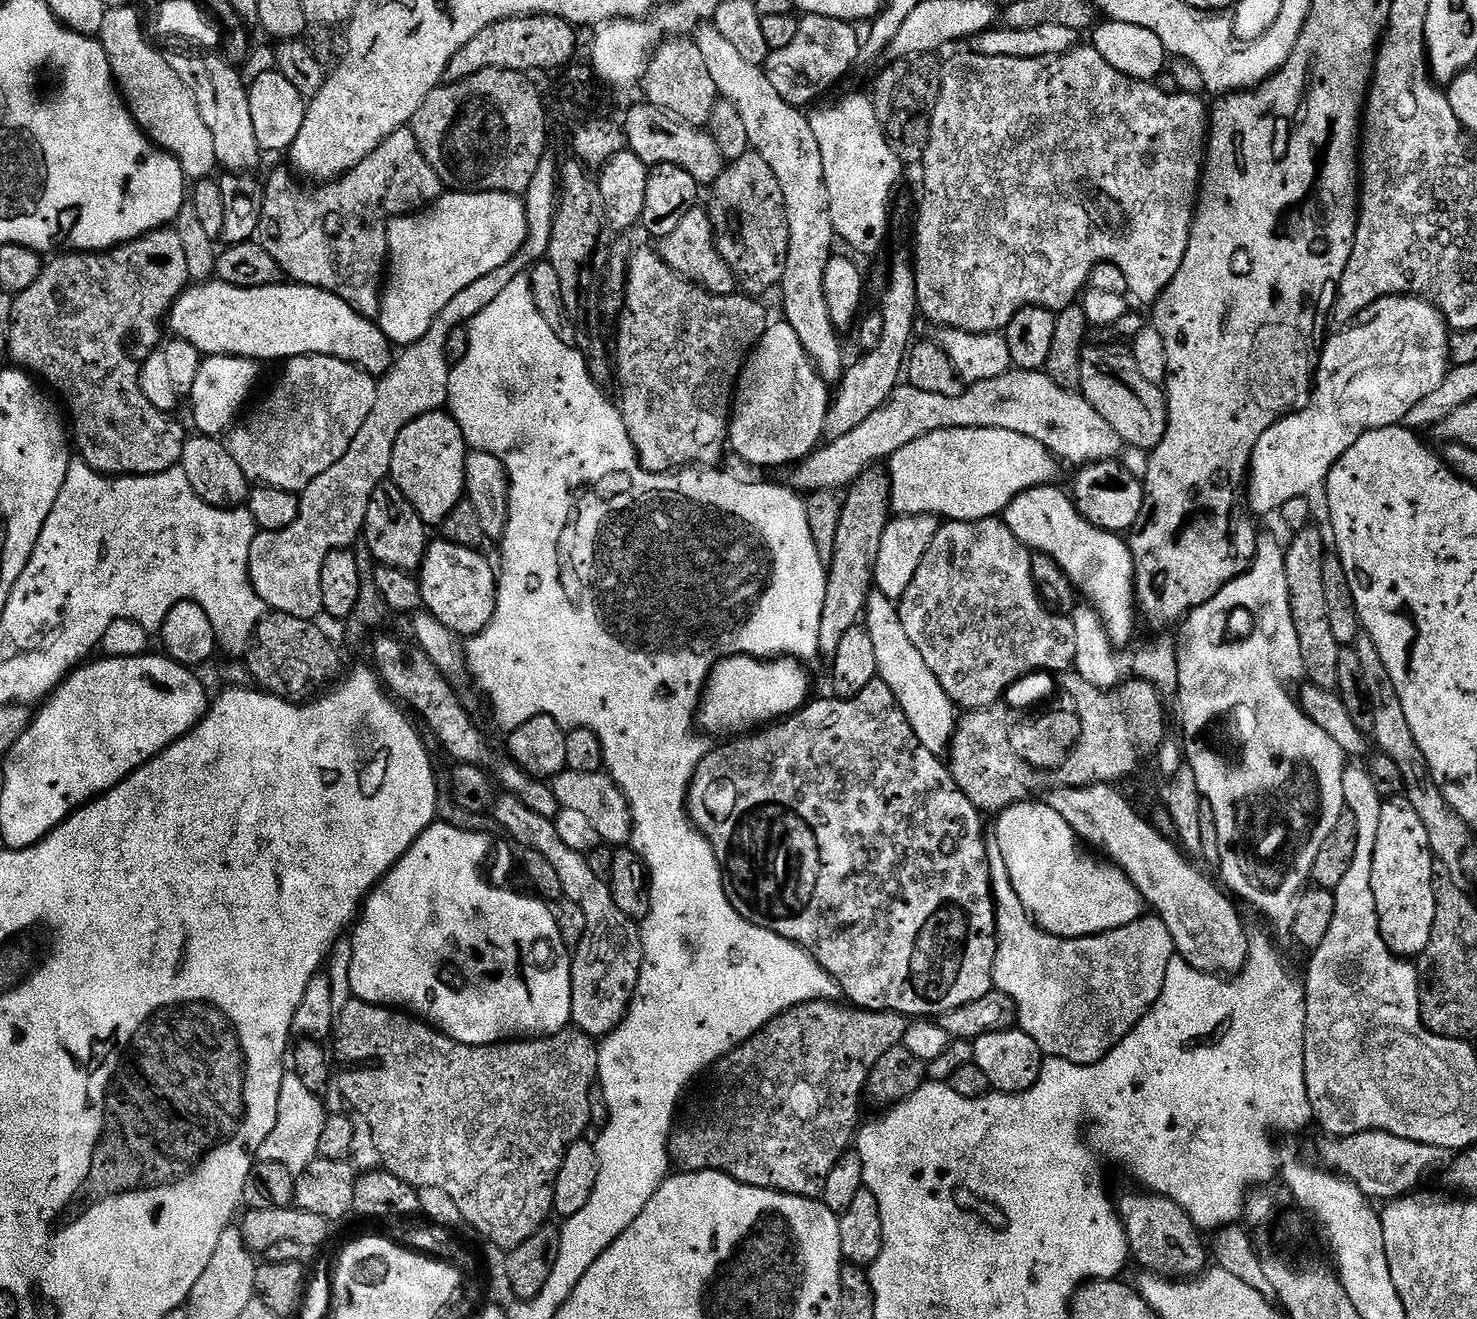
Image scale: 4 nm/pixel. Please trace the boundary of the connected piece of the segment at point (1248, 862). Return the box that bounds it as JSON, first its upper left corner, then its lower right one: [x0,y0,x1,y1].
[1176,533,1346,921]

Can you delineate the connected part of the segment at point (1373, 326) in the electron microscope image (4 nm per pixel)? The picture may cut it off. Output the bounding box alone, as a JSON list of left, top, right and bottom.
[1246,296,1450,517]

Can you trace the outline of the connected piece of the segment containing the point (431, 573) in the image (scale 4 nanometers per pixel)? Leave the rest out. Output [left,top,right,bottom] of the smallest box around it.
[418,538,498,638]

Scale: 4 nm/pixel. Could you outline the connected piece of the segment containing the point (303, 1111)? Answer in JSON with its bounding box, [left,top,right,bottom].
[259,1075,325,1174]

